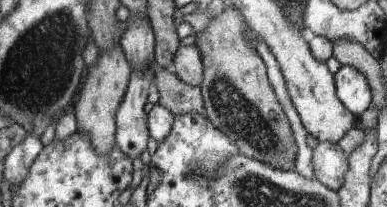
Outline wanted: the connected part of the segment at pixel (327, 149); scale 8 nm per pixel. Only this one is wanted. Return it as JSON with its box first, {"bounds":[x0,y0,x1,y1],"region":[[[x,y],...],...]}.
{"bounds":[313,142,347,191],"region":[[[318,142],[313,150],[314,177],[331,190],[338,191],[347,170],[347,156],[336,143]]]}

